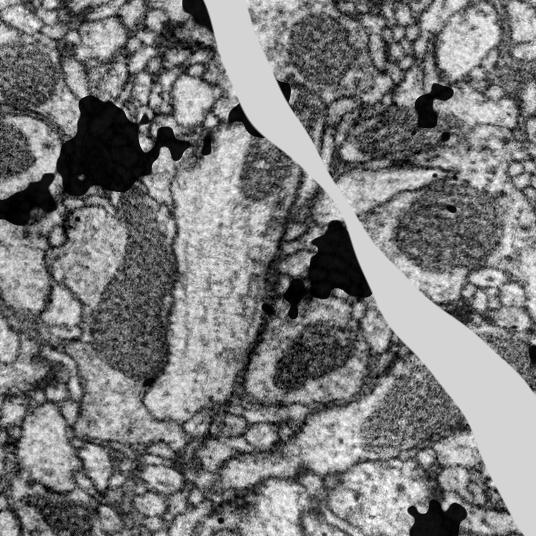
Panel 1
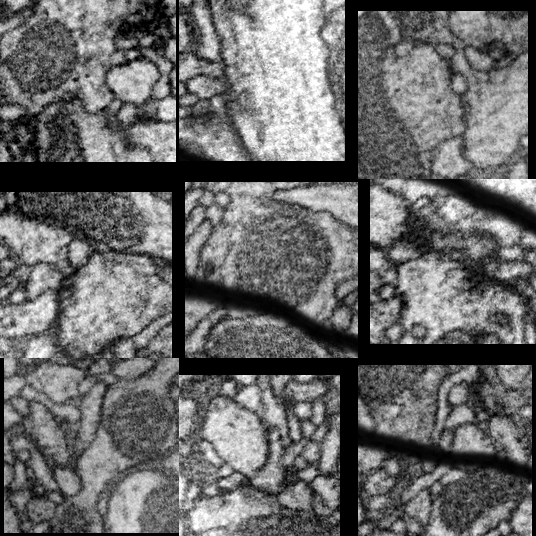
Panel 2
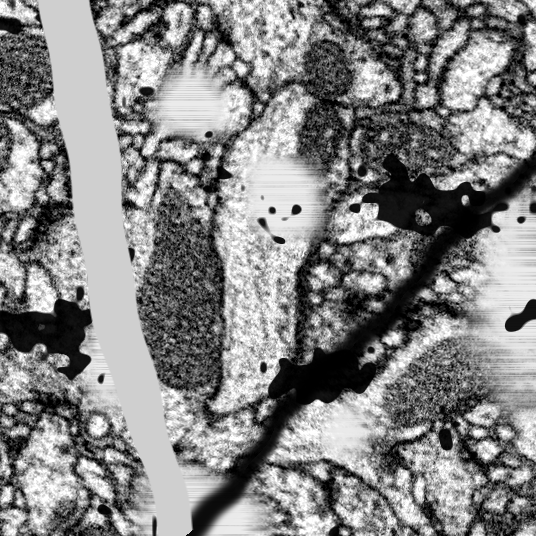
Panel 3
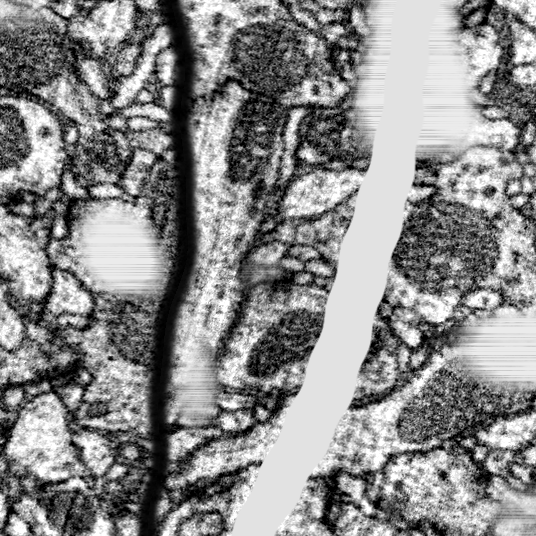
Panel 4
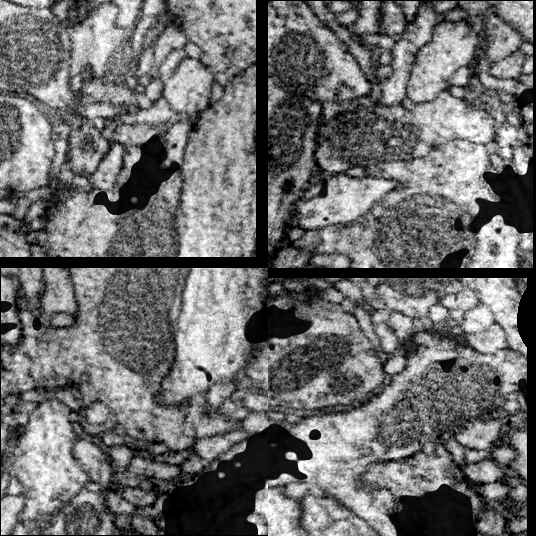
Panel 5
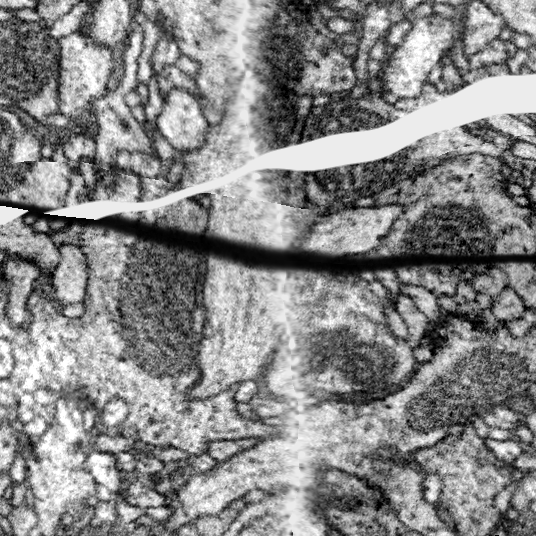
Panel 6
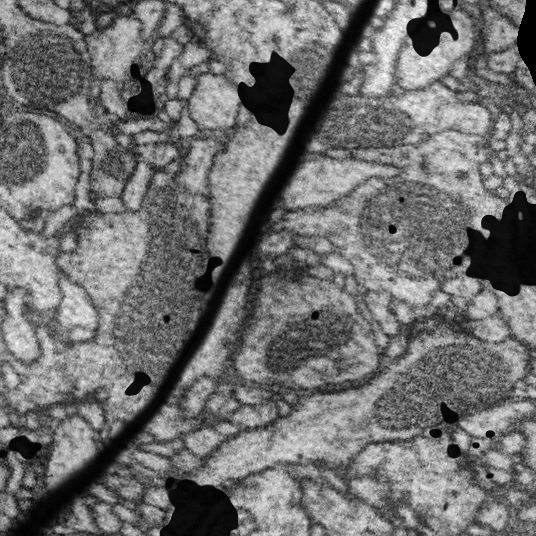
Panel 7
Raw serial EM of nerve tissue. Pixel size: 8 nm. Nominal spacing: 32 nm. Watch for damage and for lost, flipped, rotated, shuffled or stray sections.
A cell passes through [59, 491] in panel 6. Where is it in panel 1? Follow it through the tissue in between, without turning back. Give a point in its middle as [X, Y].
[45, 450]

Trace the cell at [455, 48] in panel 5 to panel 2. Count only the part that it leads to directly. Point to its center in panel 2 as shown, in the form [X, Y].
[238, 437]

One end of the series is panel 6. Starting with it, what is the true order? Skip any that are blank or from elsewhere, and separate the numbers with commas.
6, 3, 5, 7, 4, 1, 2

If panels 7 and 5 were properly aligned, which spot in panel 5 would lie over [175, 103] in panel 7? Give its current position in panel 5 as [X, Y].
[154, 85]

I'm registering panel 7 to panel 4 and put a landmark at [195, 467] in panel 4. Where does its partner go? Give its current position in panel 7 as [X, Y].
[223, 465]

